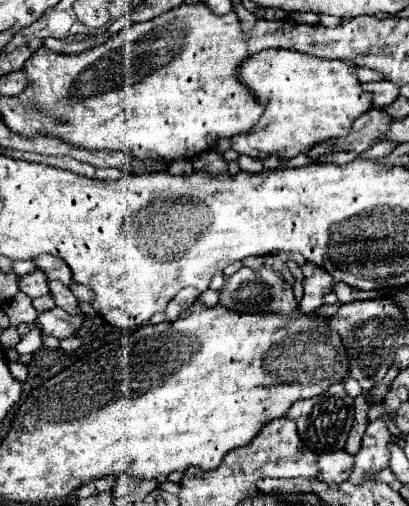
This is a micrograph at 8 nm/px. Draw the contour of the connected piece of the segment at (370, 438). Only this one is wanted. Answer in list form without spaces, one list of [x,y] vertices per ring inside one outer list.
[[[382,420],[368,424],[362,438],[362,448],[354,456],[354,466],[348,478],[352,484],[370,482],[376,478],[376,472],[388,468],[388,436],[390,432]]]

